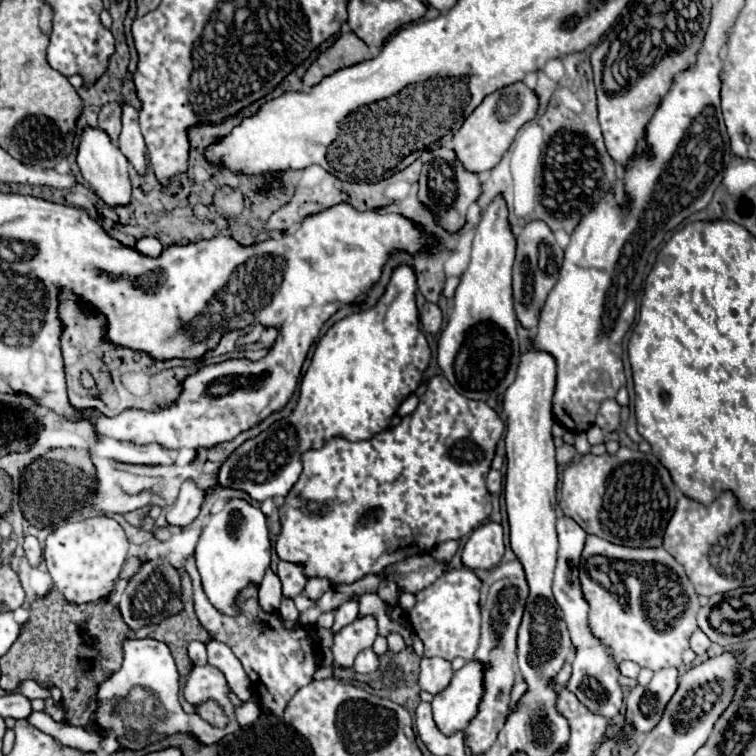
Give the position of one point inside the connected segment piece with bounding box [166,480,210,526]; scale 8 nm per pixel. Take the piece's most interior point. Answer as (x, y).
(185, 510)

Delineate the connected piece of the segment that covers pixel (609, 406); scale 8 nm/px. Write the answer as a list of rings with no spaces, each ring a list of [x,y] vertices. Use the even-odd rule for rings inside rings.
[[[604,400],[598,416],[596,416],[596,424],[604,430],[604,432],[614,432],[620,426],[620,406],[616,400]]]

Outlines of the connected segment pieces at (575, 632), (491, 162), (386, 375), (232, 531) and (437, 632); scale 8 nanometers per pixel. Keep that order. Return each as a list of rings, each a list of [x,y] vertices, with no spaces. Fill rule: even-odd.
[[[562,516],[556,522],[558,528],[558,540],[560,540],[560,548],[558,548],[558,566],[556,566],[556,574],[554,574],[554,598],[564,614],[564,620],[568,624],[570,630],[570,638],[572,638],[572,646],[574,646],[574,660],[572,660],[572,674],[568,678],[566,684],[562,684],[562,688],[570,690],[580,704],[584,704],[590,712],[600,714],[604,718],[614,718],[620,714],[622,708],[622,688],[618,684],[618,666],[610,654],[610,648],[604,646],[590,630],[588,626],[588,604],[582,596],[582,588],[580,588],[580,580],[578,580],[578,560],[584,548],[584,540],[586,540],[586,532],[570,518]]]
[[[514,82],[506,88],[488,94],[482,100],[482,104],[464,120],[462,128],[452,138],[452,146],[458,160],[462,160],[462,164],[466,164],[470,172],[492,170],[510,148],[520,126],[536,118],[538,104],[540,104],[538,94],[532,88],[528,88],[524,82]]]
[[[410,266],[396,268],[384,296],[380,298],[380,302],[374,308],[346,316],[344,320],[336,322],[320,338],[320,342],[312,354],[312,362],[310,362],[306,374],[302,376],[298,404],[292,410],[292,414],[286,418],[288,424],[280,424],[280,428],[276,430],[282,434],[268,434],[268,428],[266,428],[256,438],[242,442],[220,464],[218,484],[222,488],[242,490],[256,502],[264,502],[266,498],[284,498],[302,472],[302,454],[304,452],[308,452],[312,448],[322,448],[324,442],[332,440],[334,436],[342,436],[346,440],[358,442],[358,440],[368,440],[370,436],[386,430],[390,426],[398,406],[402,404],[402,400],[408,398],[422,382],[422,374],[430,360],[430,348],[428,348],[428,342],[420,328],[414,294],[416,294],[414,270]]]
[[[230,500],[220,512],[212,514],[194,550],[202,586],[212,606],[226,616],[240,614],[242,610],[238,606],[238,596],[250,584],[262,582],[264,572],[270,566],[270,554],[272,546],[266,516],[260,512],[260,508],[248,504],[246,500]]]
[[[468,568],[450,570],[440,576],[432,586],[416,594],[416,606],[410,614],[410,624],[414,632],[424,642],[424,656],[440,656],[444,660],[454,660],[456,656],[466,662],[474,658],[480,640],[480,580]]]

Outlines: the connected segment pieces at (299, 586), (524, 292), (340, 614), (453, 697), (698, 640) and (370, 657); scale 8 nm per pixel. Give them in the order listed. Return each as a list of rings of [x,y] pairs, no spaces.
[[[278,562],[276,574],[282,582],[282,596],[290,600],[294,600],[306,586],[306,576],[302,576],[302,568],[298,568],[298,564]]]
[[[532,220],[522,228],[516,240],[516,262],[512,274],[514,274],[514,308],[516,308],[518,322],[524,328],[534,328],[538,324],[546,296],[550,294],[550,290],[558,280],[562,256],[564,252],[558,246],[550,228],[546,228],[546,224],[542,224],[540,220]]]
[[[350,600],[350,602],[344,602],[336,612],[334,612],[334,624],[332,624],[332,632],[340,632],[346,624],[354,622],[358,618],[358,602],[356,600]]]
[[[476,660],[454,672],[446,690],[434,696],[432,714],[438,730],[446,736],[462,732],[466,724],[478,712],[478,700],[482,698],[482,664]]]
[[[696,630],[694,634],[692,634],[692,638],[690,638],[690,646],[692,646],[692,650],[698,654],[698,656],[704,656],[706,654],[706,650],[710,648],[710,640],[708,640],[708,636],[702,632],[702,630]]]
[[[372,648],[362,650],[362,652],[356,656],[356,662],[354,662],[354,670],[356,670],[356,672],[374,672],[376,668],[378,668],[378,656],[374,654]]]

